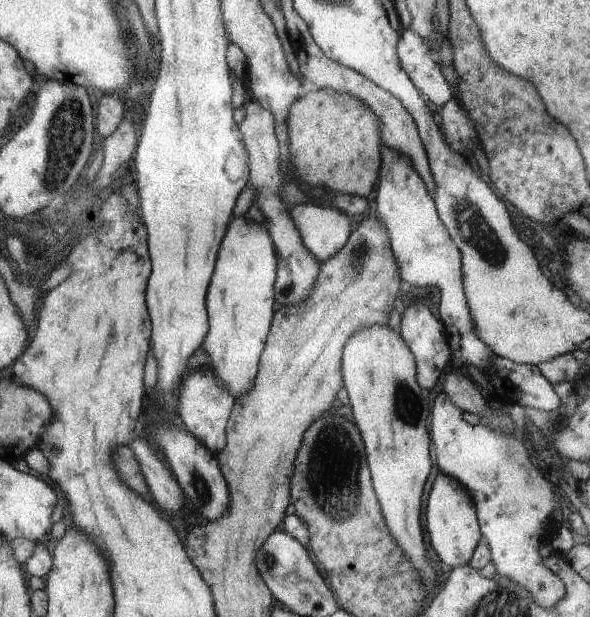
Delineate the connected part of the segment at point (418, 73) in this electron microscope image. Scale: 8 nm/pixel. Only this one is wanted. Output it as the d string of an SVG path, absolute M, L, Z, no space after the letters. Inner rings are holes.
M401 32L397 54L403 72L432 106L443 106L453 98L445 71L431 59L430 49L416 32Z

